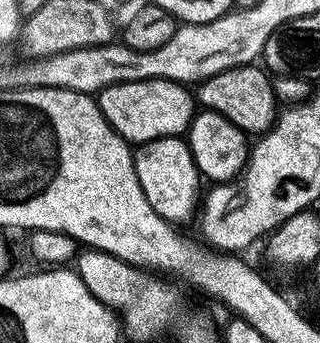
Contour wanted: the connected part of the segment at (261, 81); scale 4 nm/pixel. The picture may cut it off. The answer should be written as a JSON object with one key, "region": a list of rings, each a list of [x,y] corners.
{"region":[[[256,64],[223,71],[199,85],[199,105],[202,110],[213,110],[248,135],[264,135],[277,123],[279,102],[273,90],[274,78]]]}

